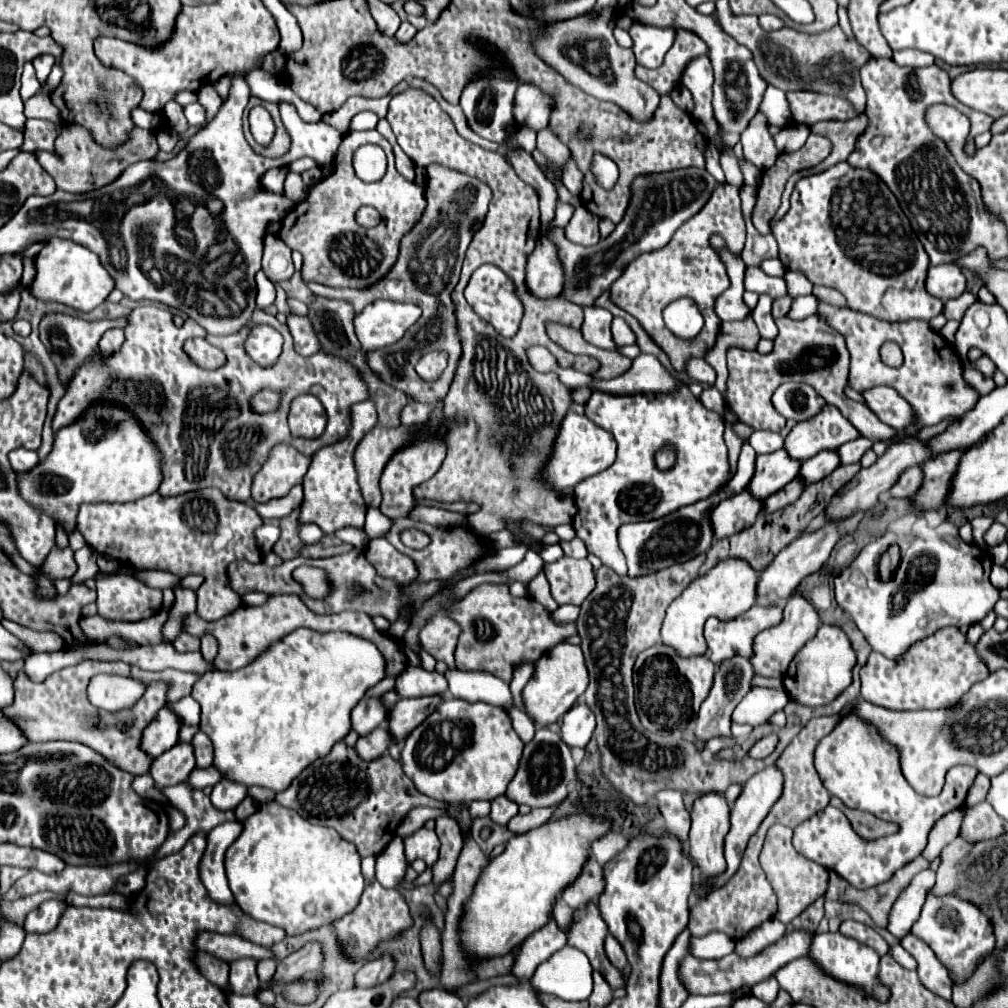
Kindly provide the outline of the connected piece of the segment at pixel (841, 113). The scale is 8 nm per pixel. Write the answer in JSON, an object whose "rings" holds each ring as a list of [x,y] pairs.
{"rings":[[[790,91],[786,93],[792,121],[812,126],[820,121],[846,121],[856,116],[850,102],[845,99],[822,95],[811,91]]]}

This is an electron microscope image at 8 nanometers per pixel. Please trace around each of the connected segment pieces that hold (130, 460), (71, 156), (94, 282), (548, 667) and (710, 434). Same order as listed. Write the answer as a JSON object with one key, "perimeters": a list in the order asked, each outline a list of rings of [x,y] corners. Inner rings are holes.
{"perimeters":[[[[96,401],[68,427],[58,429],[52,453],[32,471],[18,475],[20,493],[52,519],[62,521],[70,533],[76,527],[80,503],[128,503],[152,495],[162,483],[162,453],[140,427],[128,407]]],[[[66,125],[60,129],[60,135],[54,141],[54,151],[38,151],[36,159],[52,175],[58,189],[70,193],[88,193],[116,181],[122,175],[122,171],[128,169],[132,163],[154,159],[156,155],[158,155],[158,143],[152,131],[136,129],[130,141],[124,143],[124,147],[116,147],[116,151],[104,151],[102,147],[96,147],[92,139],[88,139],[88,131],[84,131],[82,127]]],[[[52,237],[36,257],[36,277],[32,283],[32,293],[38,299],[60,301],[64,305],[88,313],[100,303],[104,303],[106,297],[112,293],[112,289],[114,289],[114,279],[102,267],[98,255],[70,239]]],[[[560,643],[554,649],[546,651],[534,663],[534,675],[530,677],[528,685],[522,691],[524,707],[530,719],[534,719],[534,723],[546,727],[560,721],[560,717],[576,703],[576,699],[586,691],[586,687],[588,687],[588,669],[582,649],[572,643]]],[[[682,385],[682,389],[676,393],[654,393],[654,395],[652,393],[610,395],[610,393],[594,391],[586,403],[586,417],[616,437],[618,457],[616,457],[614,467],[608,467],[606,471],[592,475],[574,487],[578,515],[572,521],[572,525],[574,525],[576,535],[586,543],[588,553],[594,553],[596,557],[602,559],[604,565],[612,567],[618,575],[624,575],[626,557],[622,555],[622,551],[618,547],[618,539],[616,539],[620,525],[632,523],[632,521],[660,519],[684,505],[710,497],[712,493],[716,493],[720,487],[724,487],[730,481],[728,449],[726,449],[726,443],[722,437],[724,419],[722,419],[722,415],[704,409],[700,405],[700,401],[688,391],[686,385]],[[666,443],[670,443],[678,449],[678,461],[670,471],[660,471],[652,463],[652,457]]]]}

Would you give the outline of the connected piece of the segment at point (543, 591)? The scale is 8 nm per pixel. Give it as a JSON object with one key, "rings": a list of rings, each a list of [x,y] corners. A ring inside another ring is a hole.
{"rings":[[[540,571],[534,579],[532,579],[532,597],[542,603],[544,607],[548,607],[548,611],[556,611],[558,603],[554,601],[552,593],[550,593],[550,583],[544,575],[544,571]]]}

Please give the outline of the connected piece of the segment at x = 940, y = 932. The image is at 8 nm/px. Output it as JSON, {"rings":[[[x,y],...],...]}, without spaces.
{"rings":[[[930,895],[924,903],[918,923],[912,927],[912,933],[930,945],[940,963],[950,971],[956,985],[968,981],[968,977],[976,971],[980,957],[990,953],[996,943],[990,919],[978,909],[978,905],[960,899],[958,895]]]}

